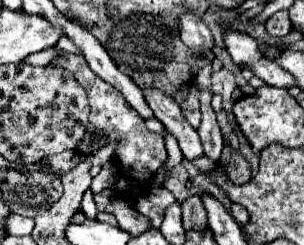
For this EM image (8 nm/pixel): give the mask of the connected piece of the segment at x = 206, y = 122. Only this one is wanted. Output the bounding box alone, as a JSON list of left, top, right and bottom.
[197,91,223,163]

